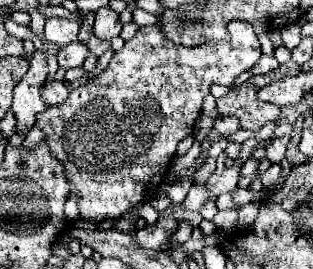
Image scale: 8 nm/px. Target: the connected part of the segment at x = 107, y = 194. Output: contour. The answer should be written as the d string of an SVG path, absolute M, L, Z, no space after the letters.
M238 22L228 24L228 30L228 42L208 42L186 48L166 40L156 26L144 26L122 50L114 52L110 66L102 74L78 86L64 104L50 106L38 116L36 126L44 132L44 140L54 158L62 162L66 180L78 192L78 220L96 224L114 220L154 196L174 160L178 142L192 134L192 126L196 126L210 84L232 84L238 74L250 70L262 56L252 26Z

